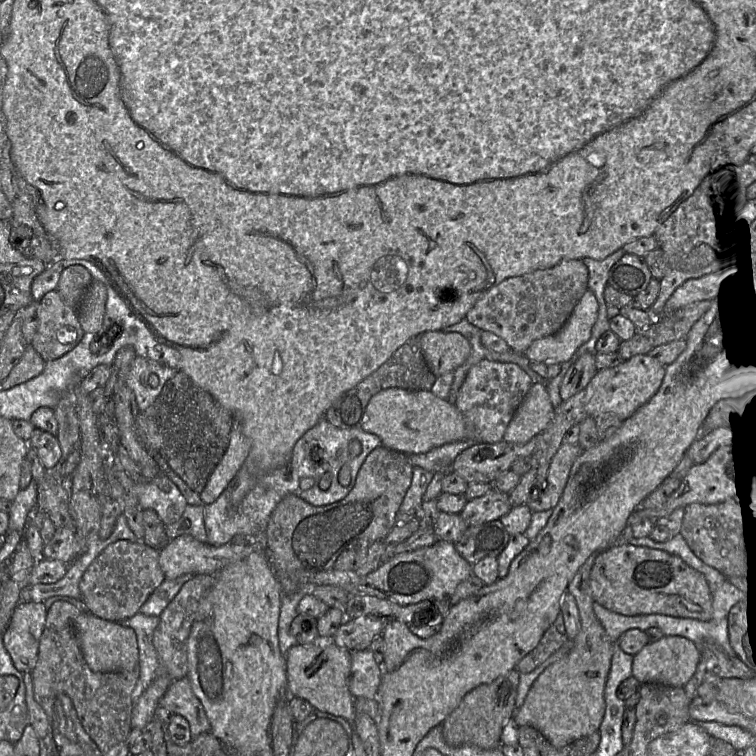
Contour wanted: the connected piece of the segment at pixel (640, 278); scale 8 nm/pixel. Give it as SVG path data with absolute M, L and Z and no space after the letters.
M625 253L610 269L608 282L617 291L635 297L652 279L643 258Z

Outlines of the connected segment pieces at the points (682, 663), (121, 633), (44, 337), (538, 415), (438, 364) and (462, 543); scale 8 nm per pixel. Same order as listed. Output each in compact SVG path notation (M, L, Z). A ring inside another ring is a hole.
M664 634L647 643L636 655L632 664L632 675L640 684L655 683L672 687L684 687L695 675L701 659L700 645L681 634Z
M82 612L74 621L74 629L83 657L95 673L127 673L139 665L137 636L130 627L118 622L107 621L89 612Z
M57 290L39 301L37 328L31 346L45 362L58 359L71 351L84 332L74 309L64 303Z
M532 384L508 424L503 441L524 444L543 432L554 415L545 384Z
M427 331L419 335L423 357L435 377L453 372L471 353L470 342L460 333Z
M494 520L468 527L454 545L458 553L473 565L486 556L498 557L509 537L500 520Z

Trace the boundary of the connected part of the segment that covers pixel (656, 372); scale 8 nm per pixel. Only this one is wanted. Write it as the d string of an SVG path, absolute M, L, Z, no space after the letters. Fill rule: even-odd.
M648 354L635 355L619 365L597 370L585 388L588 416L616 416L626 420L646 404L659 390L665 375L665 367Z

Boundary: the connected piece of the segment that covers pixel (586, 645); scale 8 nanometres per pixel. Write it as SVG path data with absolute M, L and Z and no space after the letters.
M595 551L578 569L570 583L567 591L571 593L576 601L580 616L580 631L573 639L573 647L560 660L548 666L533 682L521 707L513 714L518 726L531 726L538 730L555 748L563 748L573 741L588 736L597 731L602 723L605 713L604 690L610 671L613 655L613 641L606 634L603 626L597 619L594 610L594 599L591 595L589 578L592 566L597 555L601 551Z

